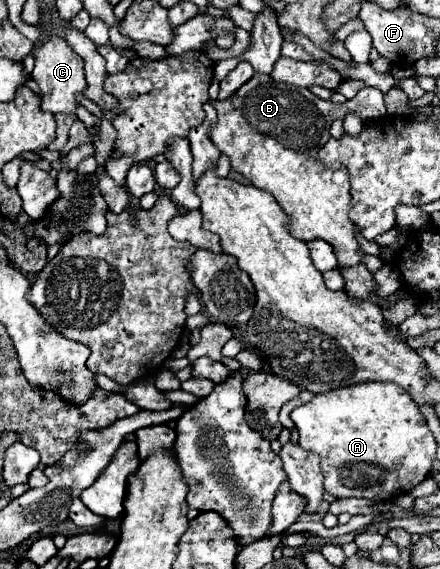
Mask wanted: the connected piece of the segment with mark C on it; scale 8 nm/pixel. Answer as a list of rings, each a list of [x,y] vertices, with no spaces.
[[[49,36],[33,50],[35,58],[35,68],[31,72],[33,80],[41,88],[41,108],[45,112],[57,114],[57,112],[75,112],[77,100],[75,94],[83,92],[85,86],[85,70],[83,70],[83,60],[71,50],[71,46],[61,38],[61,36]]]

